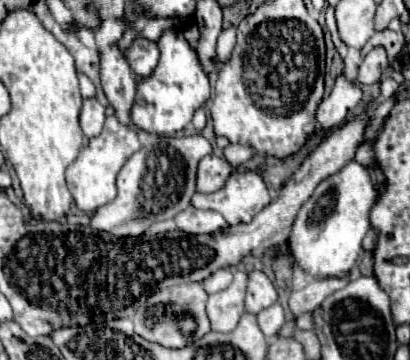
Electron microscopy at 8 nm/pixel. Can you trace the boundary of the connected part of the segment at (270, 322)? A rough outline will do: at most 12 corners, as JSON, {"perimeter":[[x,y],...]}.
{"perimeter":[[272,304],[258,312],[258,326],[266,338],[284,326],[284,310]]}

